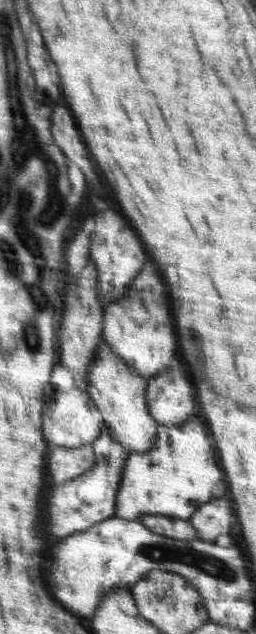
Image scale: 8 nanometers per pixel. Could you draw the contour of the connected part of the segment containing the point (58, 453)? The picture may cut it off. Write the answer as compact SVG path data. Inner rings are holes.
M91 445L76 448L53 448L46 457L46 474L54 485L80 477L95 464Z

